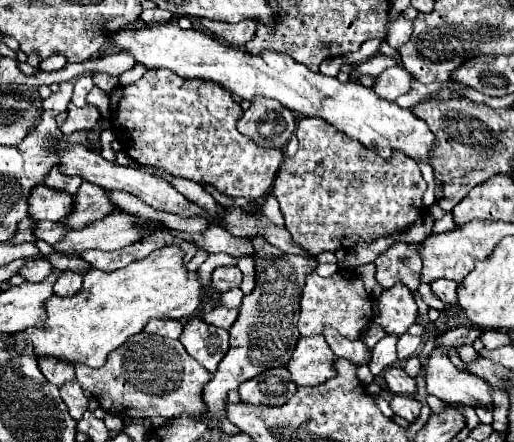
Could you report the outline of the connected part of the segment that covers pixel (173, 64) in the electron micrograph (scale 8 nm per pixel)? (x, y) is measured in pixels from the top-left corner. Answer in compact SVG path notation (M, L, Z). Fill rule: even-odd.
M153 23L153 25L145 25L145 27L125 27L125 29L115 29L109 33L109 39L121 47L121 51L127 51L129 55L133 55L133 59L141 65L145 65L147 69L171 69L173 73L177 73L179 77L185 79L207 79L207 81L217 81L221 87L225 87L227 91L239 95L241 99L251 101L253 97L261 95L261 97L269 97L279 101L281 105L285 105L287 109L299 113L301 117L321 117L327 123L331 123L333 127L337 127L339 131L343 131L345 135L361 141L365 147L377 151L383 159L391 159L391 155L395 151L405 153L407 157L419 161L419 163L427 163L431 165L431 153L437 147L437 137L431 133L429 125L425 121L421 121L419 117L413 115L411 109L403 109L393 101L385 101L381 97L377 97L373 93L373 89L361 85L361 83L341 83L337 81L337 77L327 77L321 73L313 73L309 71L305 65L293 61L289 55L285 53L277 53L277 51L263 51L261 55L249 55L245 49L235 49L227 43L219 43L215 41L211 35L203 33L203 31L195 31L195 29L179 29L175 23Z

